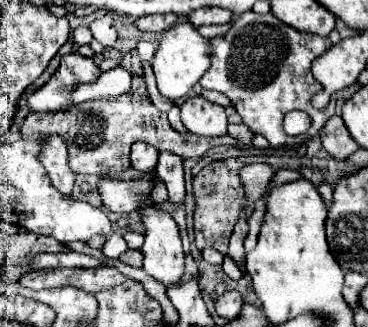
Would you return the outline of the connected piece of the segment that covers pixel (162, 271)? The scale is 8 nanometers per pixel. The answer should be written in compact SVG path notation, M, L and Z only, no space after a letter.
M146 197L140 207L140 221L144 225L144 245L142 245L142 253L144 253L144 271L148 275L152 275L156 281L168 285L176 285L180 281L180 277L184 275L184 251L182 251L182 243L180 243L180 231L176 221L170 217L170 213L162 211L150 197Z

